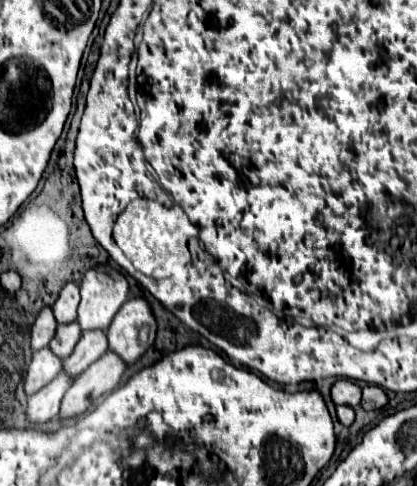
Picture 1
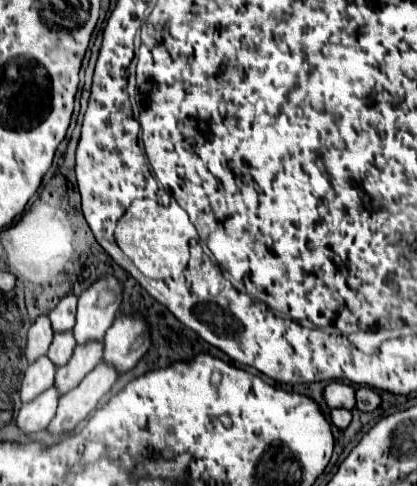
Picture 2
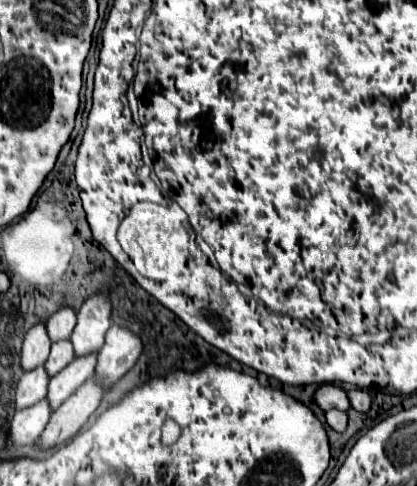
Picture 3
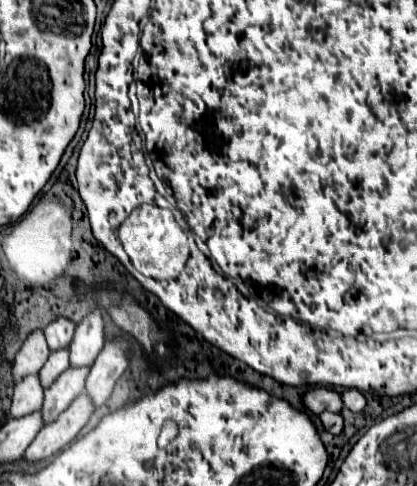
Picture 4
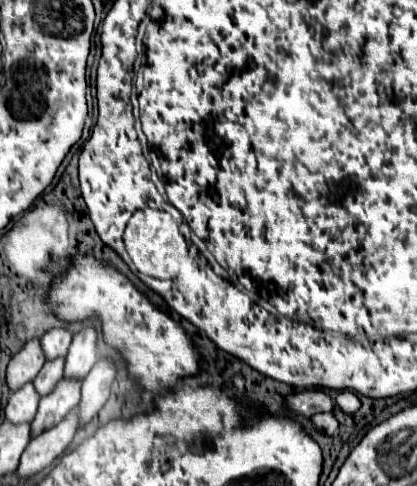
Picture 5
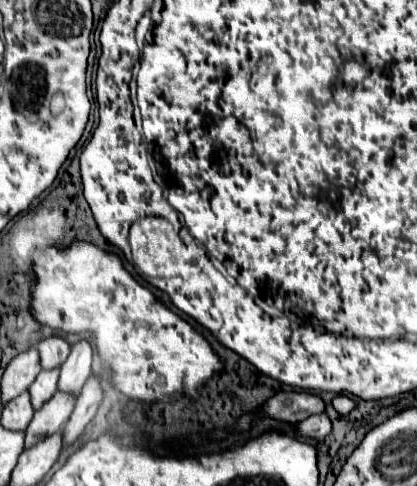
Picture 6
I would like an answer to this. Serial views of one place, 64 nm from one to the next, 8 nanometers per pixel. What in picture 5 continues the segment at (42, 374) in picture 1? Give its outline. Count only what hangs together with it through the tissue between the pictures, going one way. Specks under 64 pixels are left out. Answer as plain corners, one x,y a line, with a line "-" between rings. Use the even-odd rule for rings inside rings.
28,382
22,388
18,388
6,406
6,420
18,424
18,422
30,422
36,416
40,404
40,394
36,392
34,384

